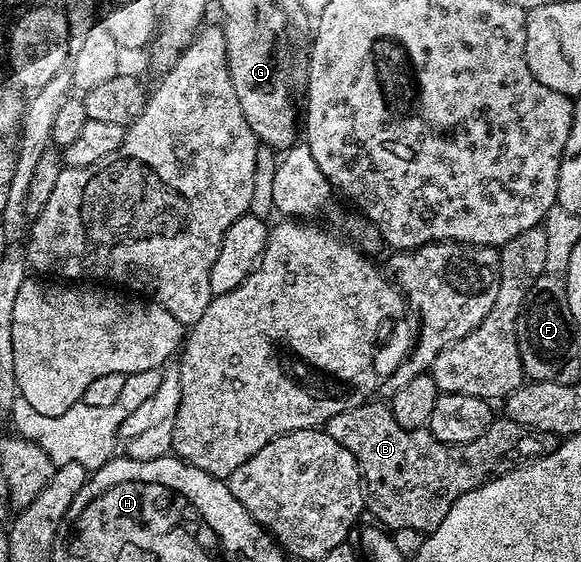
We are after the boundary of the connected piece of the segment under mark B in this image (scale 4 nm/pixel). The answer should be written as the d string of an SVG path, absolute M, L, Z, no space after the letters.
M366 403L354 409L339 411L339 415L325 422L323 429L331 435L331 439L335 439L335 443L347 447L351 455L355 455L357 466L361 468L361 475L367 486L368 512L373 512L382 521L380 524L389 531L415 527L415 531L420 533L426 535L432 533L439 527L439 523L443 523L443 519L447 519L447 511L451 511L453 504L463 495L475 491L479 486L486 485L488 481L494 481L515 468L528 465L530 461L536 461L538 457L554 453L562 442L562 438L555 433L526 431L523 426L514 421L494 419L487 427L487 431L479 435L479 439L462 445L448 445L435 439L435 435L431 435L428 428L399 427L399 423L395 423L393 418L393 410L388 404L373 404Z

